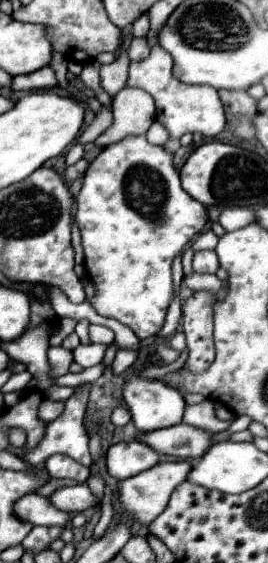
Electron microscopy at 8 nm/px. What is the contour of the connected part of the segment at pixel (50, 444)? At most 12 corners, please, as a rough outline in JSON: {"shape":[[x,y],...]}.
{"shape":[[90,385],[66,401],[46,425],[40,445],[20,455],[42,467],[64,453],[90,467],[88,433],[82,425]]}

